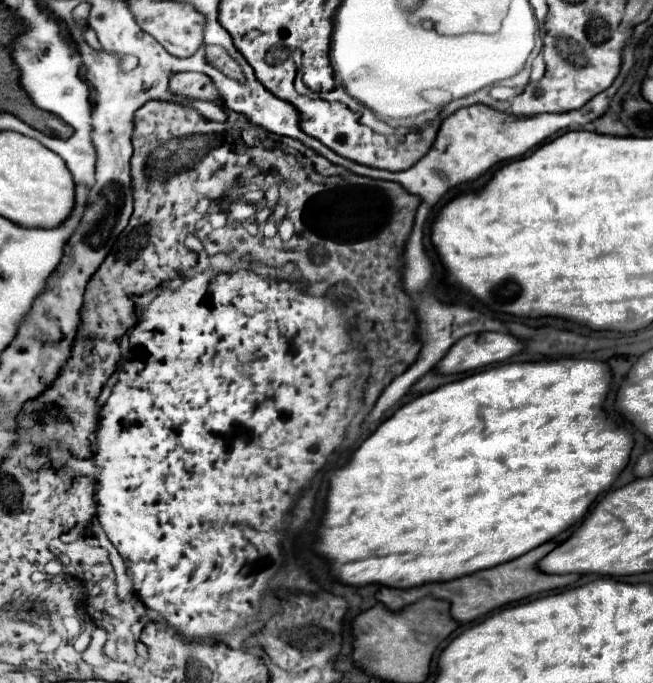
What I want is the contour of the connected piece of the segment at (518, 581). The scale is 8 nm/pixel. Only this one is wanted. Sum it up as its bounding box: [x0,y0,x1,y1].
[377,542,581,622]

